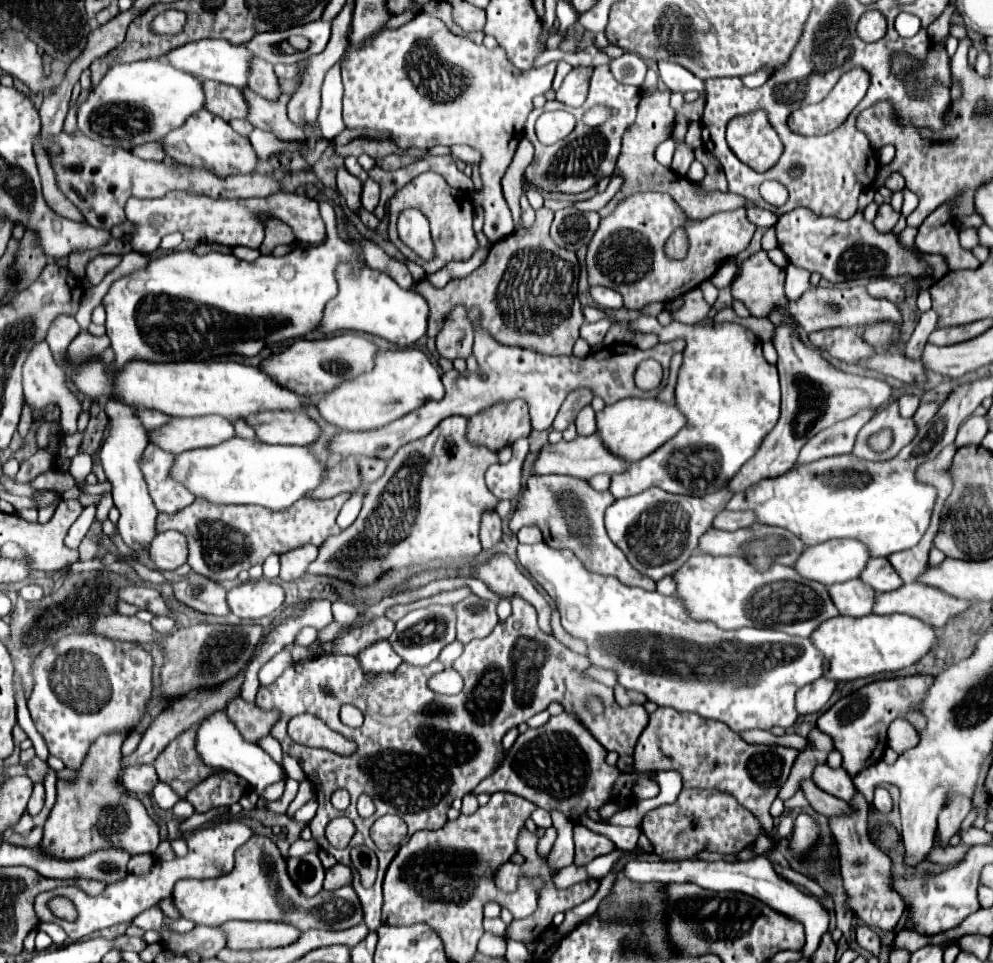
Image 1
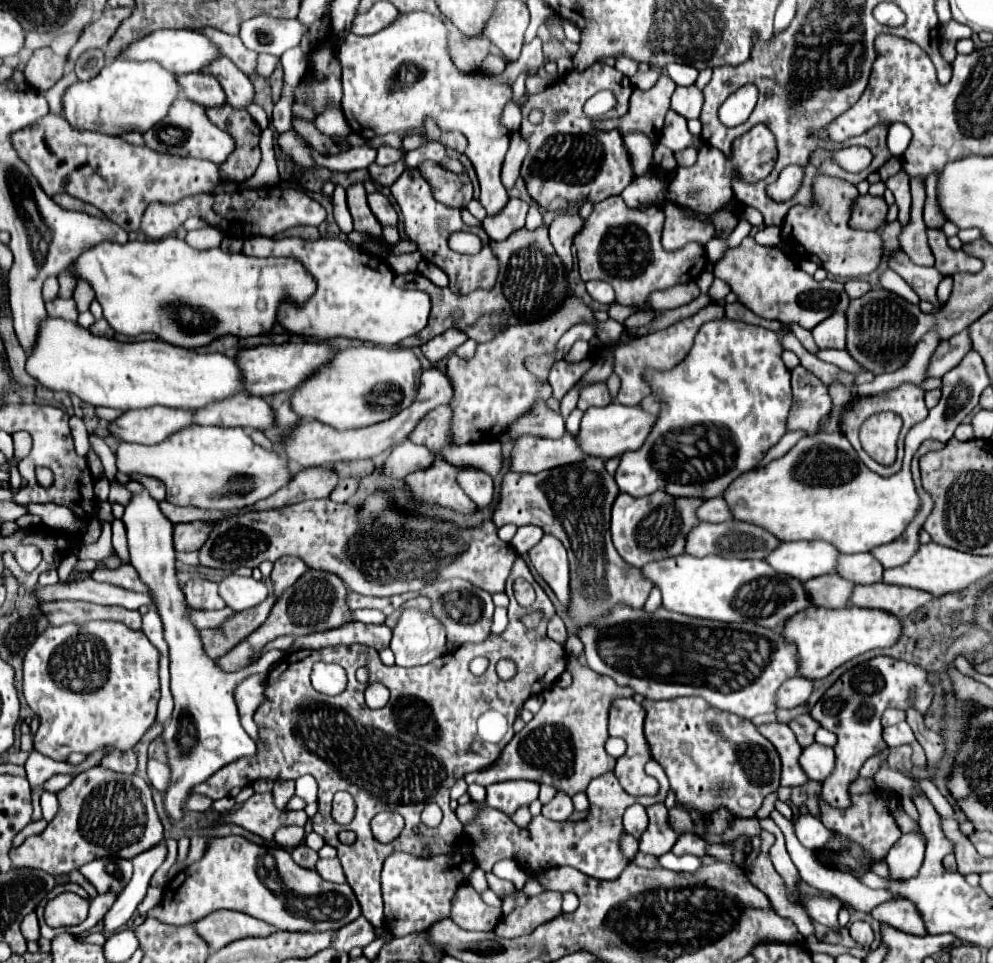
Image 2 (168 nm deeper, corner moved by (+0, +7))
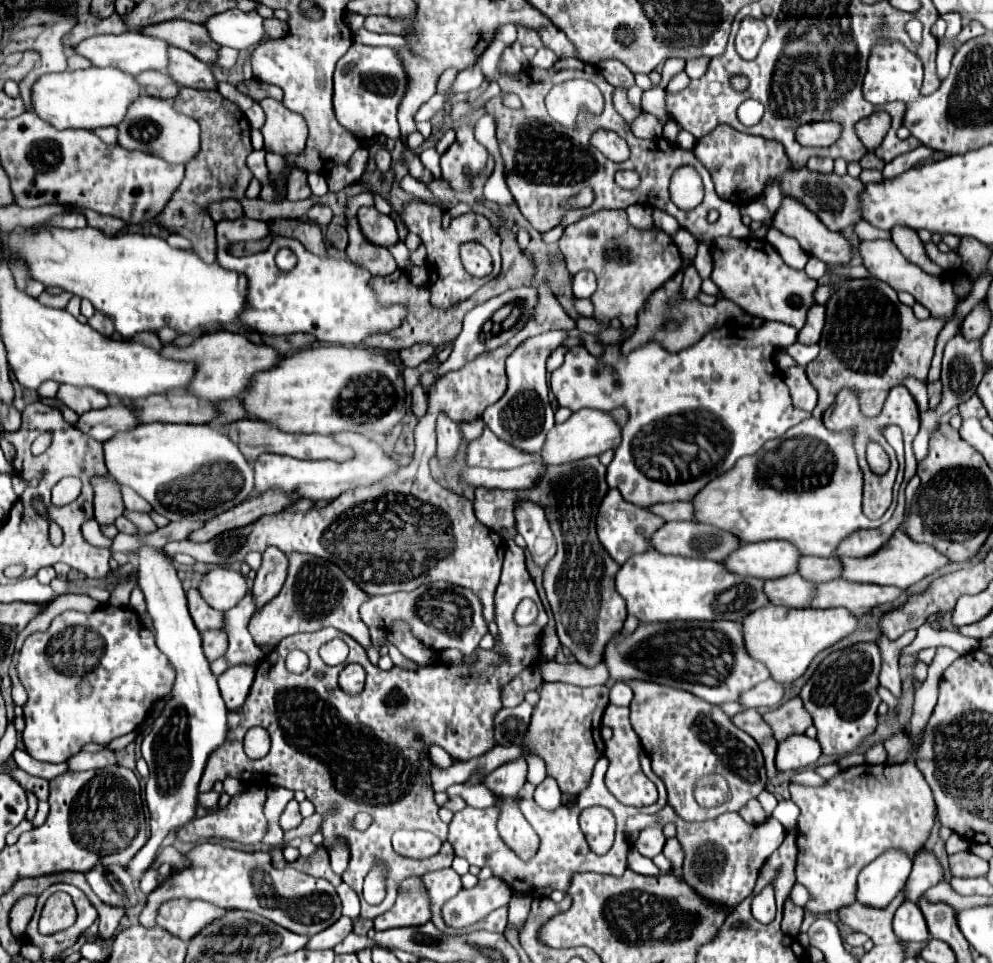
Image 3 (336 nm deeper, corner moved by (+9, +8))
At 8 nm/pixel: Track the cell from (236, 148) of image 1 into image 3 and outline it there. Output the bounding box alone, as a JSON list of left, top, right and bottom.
[119,96,201,164]

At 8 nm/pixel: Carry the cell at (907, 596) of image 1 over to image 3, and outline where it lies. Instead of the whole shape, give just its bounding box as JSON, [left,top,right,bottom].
[813,580,903,616]

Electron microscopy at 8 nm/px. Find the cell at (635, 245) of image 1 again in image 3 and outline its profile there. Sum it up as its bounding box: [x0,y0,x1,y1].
[559,210,683,328]

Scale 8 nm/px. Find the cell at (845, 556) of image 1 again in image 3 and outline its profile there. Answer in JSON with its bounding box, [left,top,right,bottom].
[723,540,801,580]

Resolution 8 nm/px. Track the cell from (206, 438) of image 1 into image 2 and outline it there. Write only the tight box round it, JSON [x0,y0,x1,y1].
[108,405,192,445]

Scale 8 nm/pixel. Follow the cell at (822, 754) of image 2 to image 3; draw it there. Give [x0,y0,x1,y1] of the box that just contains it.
[775,734,821,772]

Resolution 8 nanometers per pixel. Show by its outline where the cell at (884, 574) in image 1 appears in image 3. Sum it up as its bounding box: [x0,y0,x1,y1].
[801,556,843,582]

